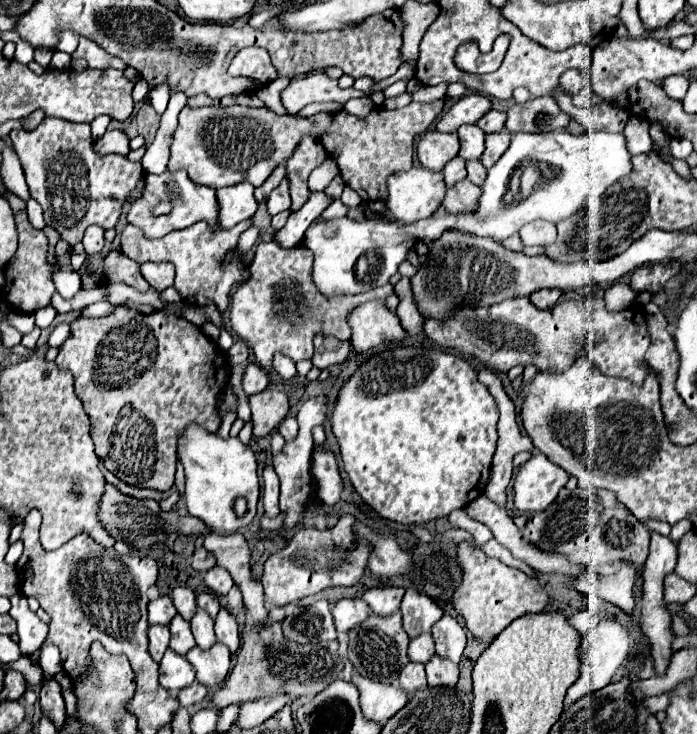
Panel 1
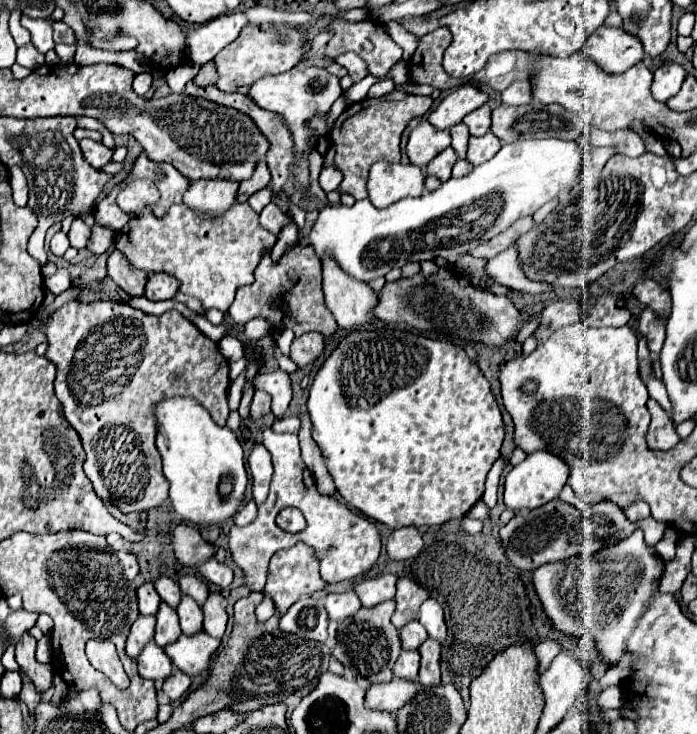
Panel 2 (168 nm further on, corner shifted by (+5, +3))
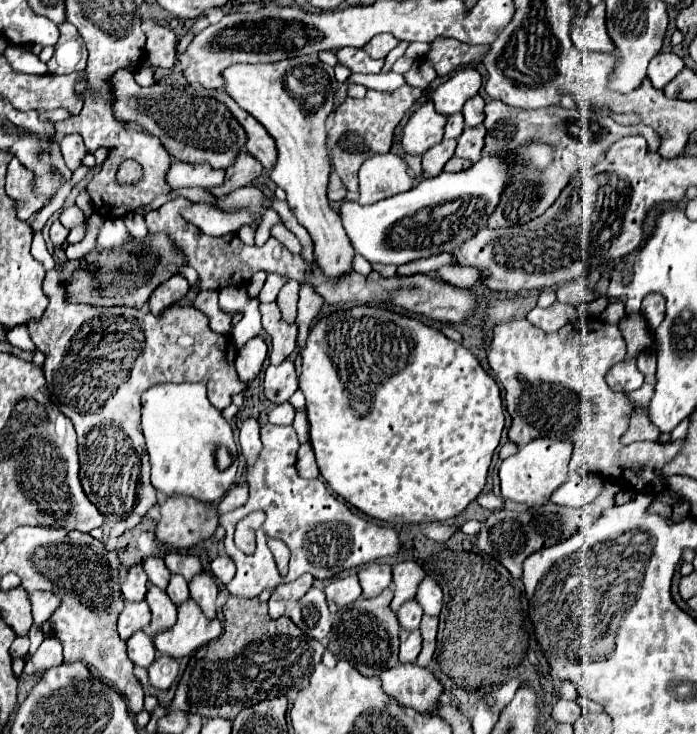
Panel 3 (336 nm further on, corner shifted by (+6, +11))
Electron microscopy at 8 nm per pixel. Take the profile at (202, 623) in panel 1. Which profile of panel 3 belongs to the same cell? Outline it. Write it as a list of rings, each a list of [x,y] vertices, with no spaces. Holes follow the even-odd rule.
[[[172,575],[166,593],[168,593],[168,597],[172,599],[174,605],[182,605],[182,601],[188,601],[188,599],[190,599],[188,583],[186,583],[184,577],[178,577],[178,575]]]

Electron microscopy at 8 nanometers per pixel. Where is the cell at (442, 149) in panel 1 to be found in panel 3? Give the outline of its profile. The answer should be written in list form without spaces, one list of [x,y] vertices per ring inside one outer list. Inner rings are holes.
[[[428,101],[418,111],[412,113],[404,127],[402,147],[408,155],[422,155],[430,147],[442,141],[446,117],[434,111],[434,105]]]

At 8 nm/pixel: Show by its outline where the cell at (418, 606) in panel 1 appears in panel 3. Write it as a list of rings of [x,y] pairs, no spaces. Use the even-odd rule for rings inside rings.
[[[404,561],[392,567],[392,575],[394,575],[394,599],[390,603],[390,609],[396,613],[402,603],[416,597],[416,589],[426,577],[426,573],[414,561]]]

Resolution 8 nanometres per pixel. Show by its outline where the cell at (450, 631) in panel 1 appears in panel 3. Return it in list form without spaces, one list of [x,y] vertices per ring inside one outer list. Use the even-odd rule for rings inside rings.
[[[426,577],[418,587],[416,601],[420,603],[420,607],[424,609],[426,615],[438,617],[442,611],[442,589],[440,589],[440,585],[432,577]]]

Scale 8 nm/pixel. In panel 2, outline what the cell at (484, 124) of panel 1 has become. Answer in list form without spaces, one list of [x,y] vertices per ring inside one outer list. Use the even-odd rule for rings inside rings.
[[[481,105],[479,109],[475,109],[469,115],[465,115],[463,123],[469,127],[471,135],[487,133],[489,127],[491,127],[491,107],[489,105]]]

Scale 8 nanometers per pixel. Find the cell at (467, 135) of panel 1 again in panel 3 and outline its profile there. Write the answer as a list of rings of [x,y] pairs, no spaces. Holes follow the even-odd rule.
[[[454,113],[448,117],[448,123],[446,123],[446,129],[444,129],[444,137],[446,139],[458,139],[464,131],[464,117],[462,113]]]

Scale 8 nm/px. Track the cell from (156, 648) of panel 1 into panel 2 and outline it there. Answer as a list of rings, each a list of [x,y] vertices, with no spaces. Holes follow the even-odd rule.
[[[139,615],[137,621],[131,625],[131,631],[129,631],[129,637],[127,637],[127,655],[129,657],[137,657],[143,649],[143,645],[147,641],[151,641],[151,633],[155,633],[155,617],[153,615]]]

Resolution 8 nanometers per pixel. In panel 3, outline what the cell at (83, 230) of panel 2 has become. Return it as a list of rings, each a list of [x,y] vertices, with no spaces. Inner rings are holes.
[[[76,205],[64,209],[62,215],[60,215],[60,223],[62,223],[66,229],[74,229],[74,227],[82,225],[82,223],[84,223],[84,213],[82,213],[82,209],[76,207]]]

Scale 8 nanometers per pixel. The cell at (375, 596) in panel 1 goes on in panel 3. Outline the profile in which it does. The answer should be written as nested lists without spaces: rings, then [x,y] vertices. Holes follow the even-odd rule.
[[[372,563],[358,571],[358,579],[362,585],[362,597],[372,599],[378,597],[392,583],[392,569],[386,563]]]

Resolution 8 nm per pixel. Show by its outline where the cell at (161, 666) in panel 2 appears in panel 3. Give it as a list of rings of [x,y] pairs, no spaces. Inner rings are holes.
[[[138,631],[128,639],[128,657],[138,667],[150,667],[158,657],[152,637],[146,631]]]

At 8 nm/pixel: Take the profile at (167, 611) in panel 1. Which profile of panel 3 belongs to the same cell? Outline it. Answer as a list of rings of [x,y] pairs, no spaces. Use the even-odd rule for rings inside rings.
[[[134,565],[128,571],[128,577],[122,583],[122,595],[126,601],[142,601],[146,597],[148,589],[148,577],[142,569],[142,565]]]

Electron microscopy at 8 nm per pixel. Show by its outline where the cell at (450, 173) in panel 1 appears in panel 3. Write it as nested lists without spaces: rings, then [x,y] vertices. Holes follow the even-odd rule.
[[[444,139],[440,141],[438,145],[434,145],[432,149],[428,149],[424,155],[422,155],[422,167],[424,167],[424,173],[428,175],[438,175],[442,173],[446,161],[454,155],[454,149],[456,149],[456,141],[454,139]]]

